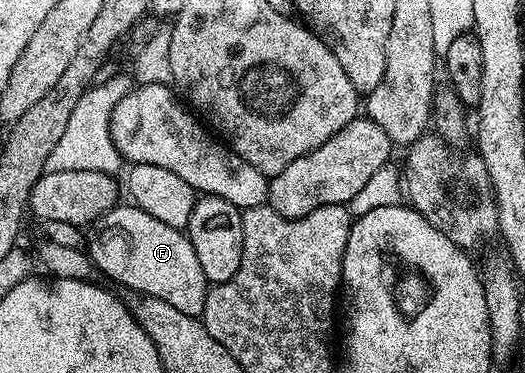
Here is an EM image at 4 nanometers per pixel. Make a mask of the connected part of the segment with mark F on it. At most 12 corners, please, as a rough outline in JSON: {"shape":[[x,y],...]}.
{"shape":[[135,205],[88,252],[129,292],[199,318],[209,281],[189,236]]}

